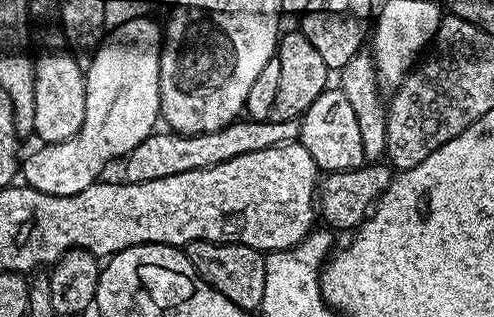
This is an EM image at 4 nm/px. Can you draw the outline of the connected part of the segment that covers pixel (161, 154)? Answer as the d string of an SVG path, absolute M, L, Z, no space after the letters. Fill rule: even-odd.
M242 118L234 121L228 125L228 127L222 128L220 131L206 132L204 135L181 136L178 133L163 133L164 134L155 132L150 135L124 158L122 164L122 166L124 166L123 179L127 183L139 184L142 181L170 177L172 174L186 173L188 170L192 169L211 168L214 165L219 165L220 162L227 161L228 158L239 157L240 154L255 153L256 150L274 148L278 144L293 143L297 141L301 135L301 123L298 120L276 123L270 120L261 121Z

